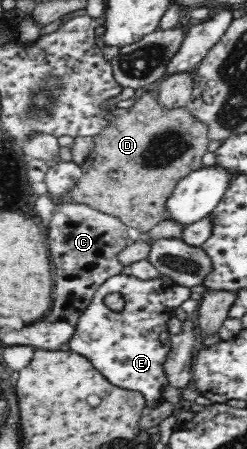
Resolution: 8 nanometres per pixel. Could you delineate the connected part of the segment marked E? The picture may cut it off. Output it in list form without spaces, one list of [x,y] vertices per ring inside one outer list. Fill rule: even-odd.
[[[128,272],[111,276],[111,279],[99,286],[91,302],[79,317],[74,335],[71,342],[69,342],[69,348],[73,352],[79,352],[81,356],[87,356],[91,360],[91,364],[111,384],[122,389],[143,393],[143,396],[147,399],[147,409],[145,408],[145,410],[149,412],[148,408],[153,408],[155,404],[157,405],[157,401],[163,402],[161,388],[163,388],[163,384],[167,384],[167,377],[165,377],[165,371],[163,371],[163,364],[169,350],[171,350],[167,321],[173,316],[174,310],[179,308],[185,300],[189,300],[191,295],[192,291],[189,287],[179,287],[171,278],[160,275],[157,272],[156,278],[152,280],[140,280]],[[113,293],[119,293],[125,302],[124,309],[121,312],[110,311],[103,303],[103,298]]]

